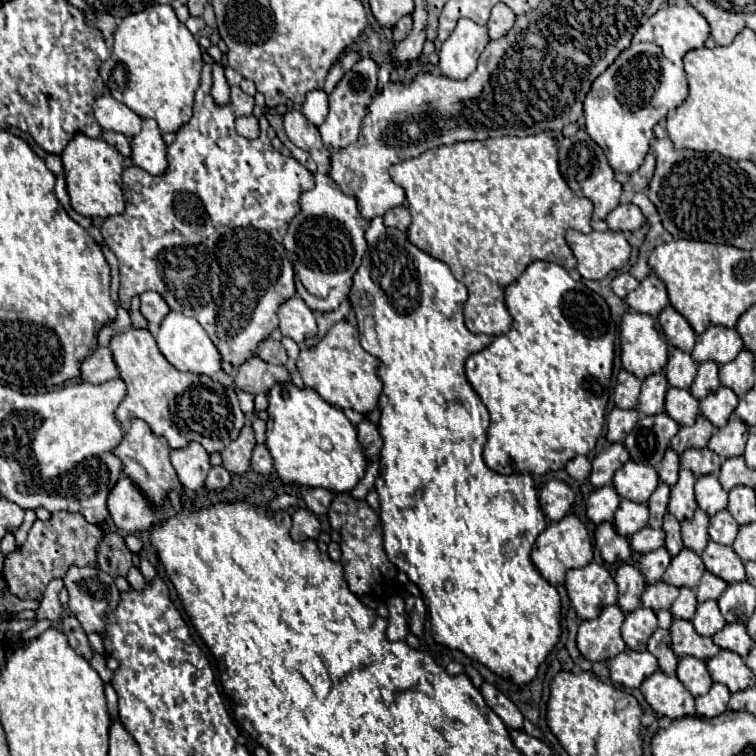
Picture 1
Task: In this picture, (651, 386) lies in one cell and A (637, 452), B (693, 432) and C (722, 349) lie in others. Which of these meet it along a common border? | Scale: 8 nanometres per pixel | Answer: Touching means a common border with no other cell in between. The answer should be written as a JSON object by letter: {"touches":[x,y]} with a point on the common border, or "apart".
{"A":{"touches":[652,414]},"B":"apart","C":"apart"}

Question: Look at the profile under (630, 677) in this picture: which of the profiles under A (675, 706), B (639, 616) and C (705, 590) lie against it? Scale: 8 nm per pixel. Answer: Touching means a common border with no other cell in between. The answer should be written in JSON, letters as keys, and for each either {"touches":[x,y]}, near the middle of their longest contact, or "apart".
{"A":{"touches":[647,677]},"B":{"touches":[636,650]},"C":"apart"}

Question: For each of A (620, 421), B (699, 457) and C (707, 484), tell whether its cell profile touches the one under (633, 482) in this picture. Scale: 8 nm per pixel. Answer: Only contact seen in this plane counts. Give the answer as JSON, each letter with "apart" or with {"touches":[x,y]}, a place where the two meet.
{"A":"apart","B":"apart","C":"apart"}

